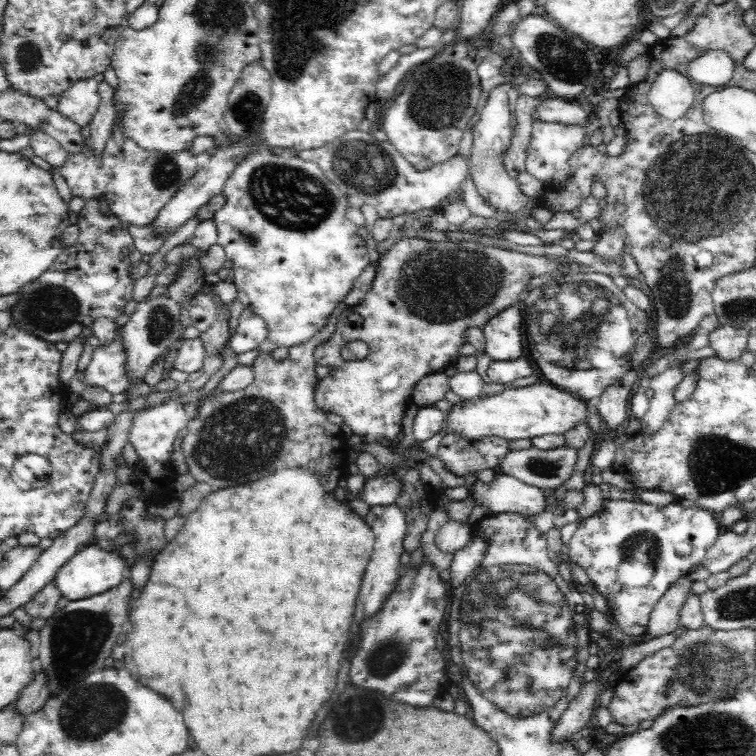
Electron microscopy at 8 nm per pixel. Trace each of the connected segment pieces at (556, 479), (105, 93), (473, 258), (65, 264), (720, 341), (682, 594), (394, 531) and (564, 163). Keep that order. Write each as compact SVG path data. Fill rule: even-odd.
M564 444L553 449L530 447L508 452L500 466L503 474L540 489L558 489L572 476L577 452Z
M100 82L98 94L100 102L98 110L93 114L90 120L90 140L88 140L88 148L91 148L94 155L101 155L106 148L108 138L112 136L112 128L115 124L116 107L114 107L114 90L108 82Z
M413 237L404 238L398 240L398 242L392 244L390 249L383 255L380 256L378 260L378 266L376 267L376 275L374 283L372 283L372 288L368 290L364 300L360 300L358 304L354 306L347 306L345 313L340 314L338 318L338 324L336 324L336 330L333 335L326 341L315 348L313 352L313 357L315 361L320 366L327 366L330 369L329 374L319 380L318 384L314 386L314 401L316 401L316 407L322 409L324 413L335 412L343 418L343 422L346 423L351 428L353 434L358 434L361 436L363 442L362 446L373 445L376 443L378 438L384 438L390 443L400 431L402 431L402 418L406 414L406 410L412 405L412 392L414 385L423 376L427 374L434 374L438 371L444 371L450 366L455 366L460 354L460 346L466 343L466 337L464 336L464 331L467 328L480 328L482 330L483 326L492 318L496 316L499 312L502 312L505 308L510 305L515 305L516 302L522 297L523 290L530 280L536 277L544 277L545 274L553 274L560 266L558 261L554 261L554 258L548 256L539 256L524 252L512 251L504 248L498 248L494 246L484 246L482 243L474 241L456 241L448 238L447 241L429 241L426 239ZM352 340L362 340L368 344L370 352L366 358L362 360L355 360L354 362L346 362L340 356L340 350L342 346L352 342Z
M95 198L85 201L83 209L78 213L79 239L72 246L64 246L48 270L17 292L20 299L9 308L11 324L17 324L19 328L38 336L44 342L70 343L80 336L83 327L88 328L96 319L106 317L115 320L124 312L126 303L133 299L135 280L131 278L130 268L143 262L143 254L138 249L136 232L124 229L119 218L112 212L104 215L98 204L99 201Z
M723 324L708 334L708 346L715 350L716 358L738 361L742 352L748 350L750 329L738 325Z
M681 576L665 590L650 614L648 630L646 630L648 635L664 636L678 630L683 604L692 594L691 586L692 581L687 576Z
M396 504L372 507L364 519L372 529L375 544L368 568L364 572L360 594L358 594L358 604L356 604L356 612L354 612L354 626L352 626L354 634L358 632L358 624L364 618L370 618L372 614L376 615L376 612L384 606L389 594L394 590L400 574L400 555L405 552L403 541L406 535L406 518L401 509L396 507Z
M534 119L532 123L532 143L526 150L526 170L544 182L546 191L558 192L565 189L569 183L573 170L569 165L569 159L578 149L586 146L584 144L585 135L589 129L580 128L576 124L559 125L550 121L540 121Z

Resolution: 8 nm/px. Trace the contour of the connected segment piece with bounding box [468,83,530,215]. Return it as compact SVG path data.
M502 83L489 91L484 102L476 114L476 119L473 121L471 153L469 157L469 175L476 186L476 190L480 196L494 206L500 212L509 212L515 214L524 206L530 198L522 193L516 179L512 178L506 170L504 170L503 156L511 144L510 125L510 109L508 109L508 90L511 84Z

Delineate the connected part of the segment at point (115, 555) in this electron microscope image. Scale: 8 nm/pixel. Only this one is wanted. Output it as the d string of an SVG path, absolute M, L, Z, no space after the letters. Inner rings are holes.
M90 545L76 552L75 556L58 569L53 583L59 588L62 597L70 601L82 600L114 588L120 584L126 573L128 573L126 559L120 555L118 549L106 552L96 545Z

